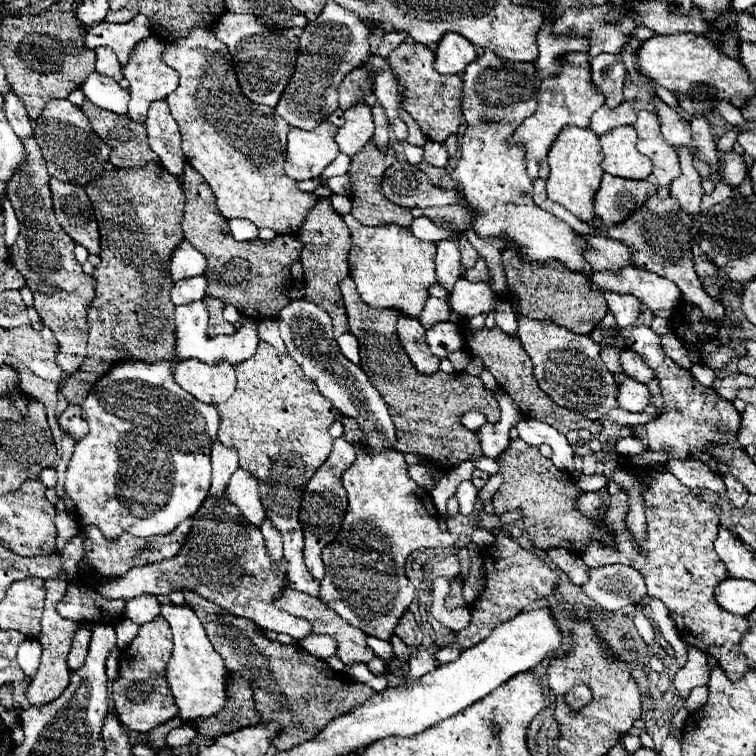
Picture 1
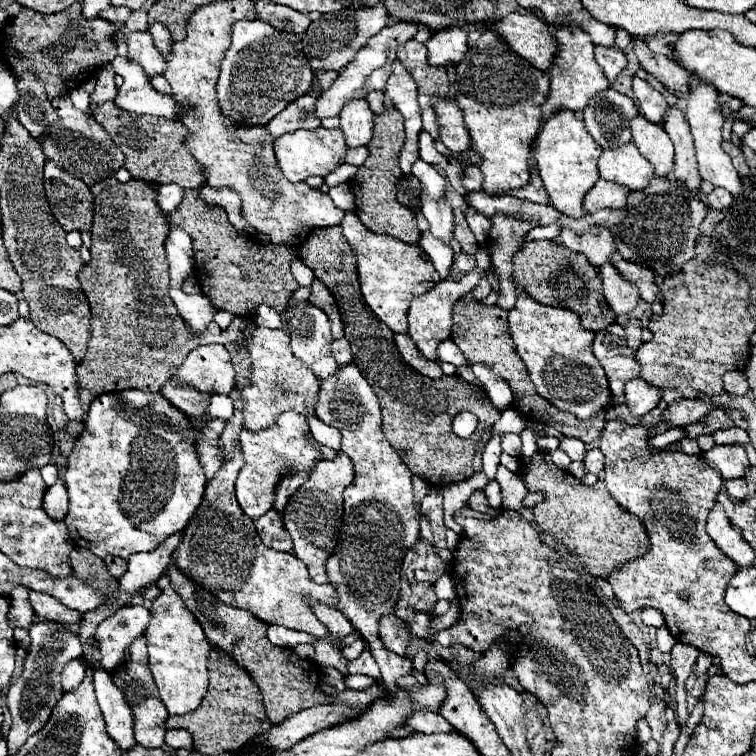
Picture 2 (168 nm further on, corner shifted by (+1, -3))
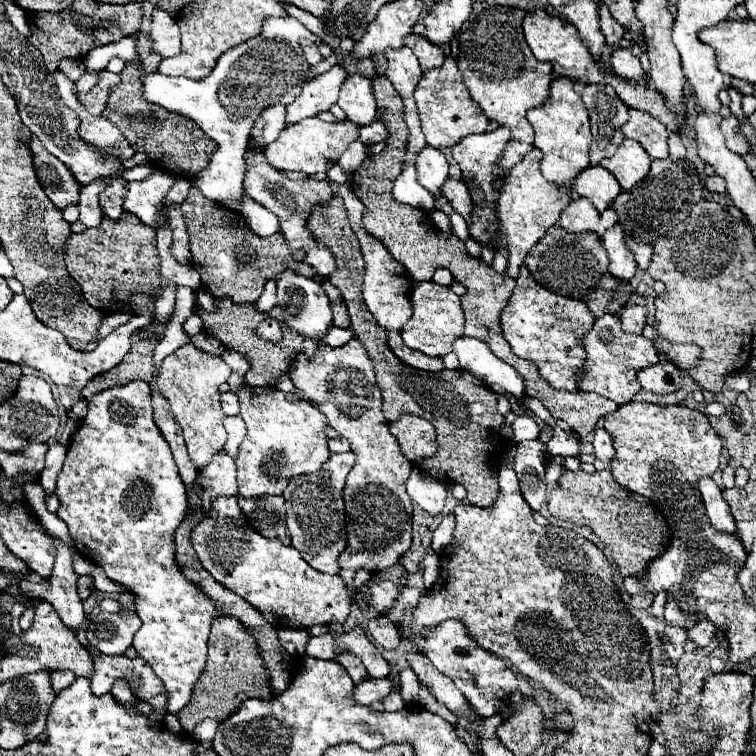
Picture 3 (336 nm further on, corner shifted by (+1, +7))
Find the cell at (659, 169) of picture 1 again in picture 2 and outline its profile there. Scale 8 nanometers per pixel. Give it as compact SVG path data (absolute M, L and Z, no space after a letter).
M640 114L632 118L630 128L632 142L638 146L640 154L654 164L656 176L668 176L668 172L674 168L674 146L668 134Z

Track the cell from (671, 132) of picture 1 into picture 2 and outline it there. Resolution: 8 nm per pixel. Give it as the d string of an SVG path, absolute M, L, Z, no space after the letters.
M638 76L634 78L634 96L638 100L638 108L640 108L642 116L646 116L650 122L662 126L664 112L668 110L668 102L664 100L664 96L658 90L654 90L648 82L640 80Z

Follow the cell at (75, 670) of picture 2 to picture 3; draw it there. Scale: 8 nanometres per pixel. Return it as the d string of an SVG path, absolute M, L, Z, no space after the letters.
M52 672L50 674L50 684L52 684L52 690L58 694L60 690L64 690L66 686L70 686L72 682L76 680L76 676L72 672Z

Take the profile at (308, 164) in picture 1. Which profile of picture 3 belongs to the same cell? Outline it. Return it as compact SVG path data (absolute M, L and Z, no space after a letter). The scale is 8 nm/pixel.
M306 118L294 126L288 126L284 132L280 132L278 140L274 140L272 144L266 146L264 154L270 166L274 166L276 170L300 170L308 176L314 176L318 172L328 172L328 168L332 164L338 162L338 158L342 156L342 152L348 148L348 144L352 140L358 138L358 126L350 120L344 122L322 122L320 118Z

